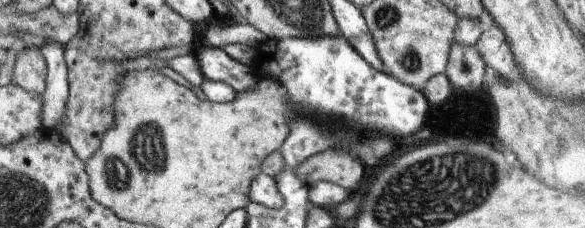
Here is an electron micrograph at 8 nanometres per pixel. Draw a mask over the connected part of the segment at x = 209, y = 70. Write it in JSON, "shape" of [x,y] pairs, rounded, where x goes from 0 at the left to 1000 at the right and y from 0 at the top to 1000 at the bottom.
{"shape":[[[350,193],[333,219],[332,246],[350,346],[393,373],[402,408],[417,404],[422,390],[429,390],[429,382],[434,386],[444,346],[432,320],[431,294],[424,294],[421,281],[391,250],[379,211],[362,211],[356,193]]]}

